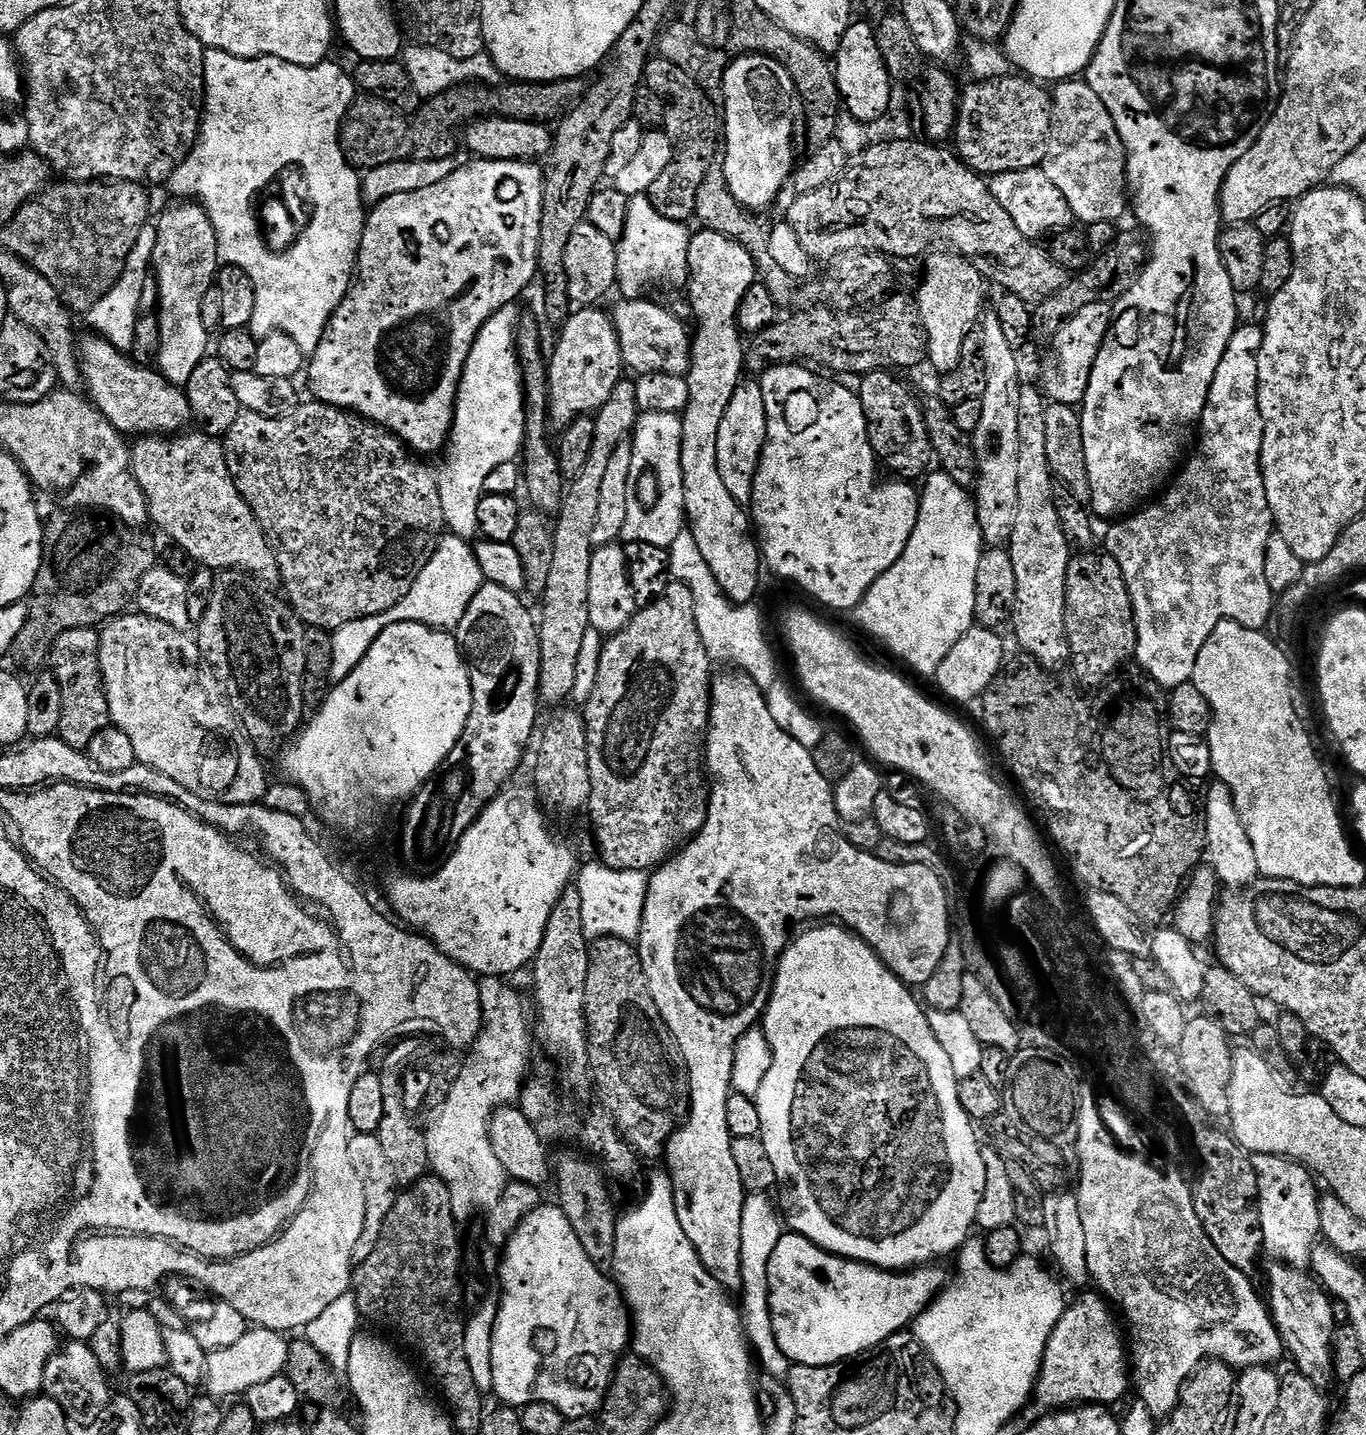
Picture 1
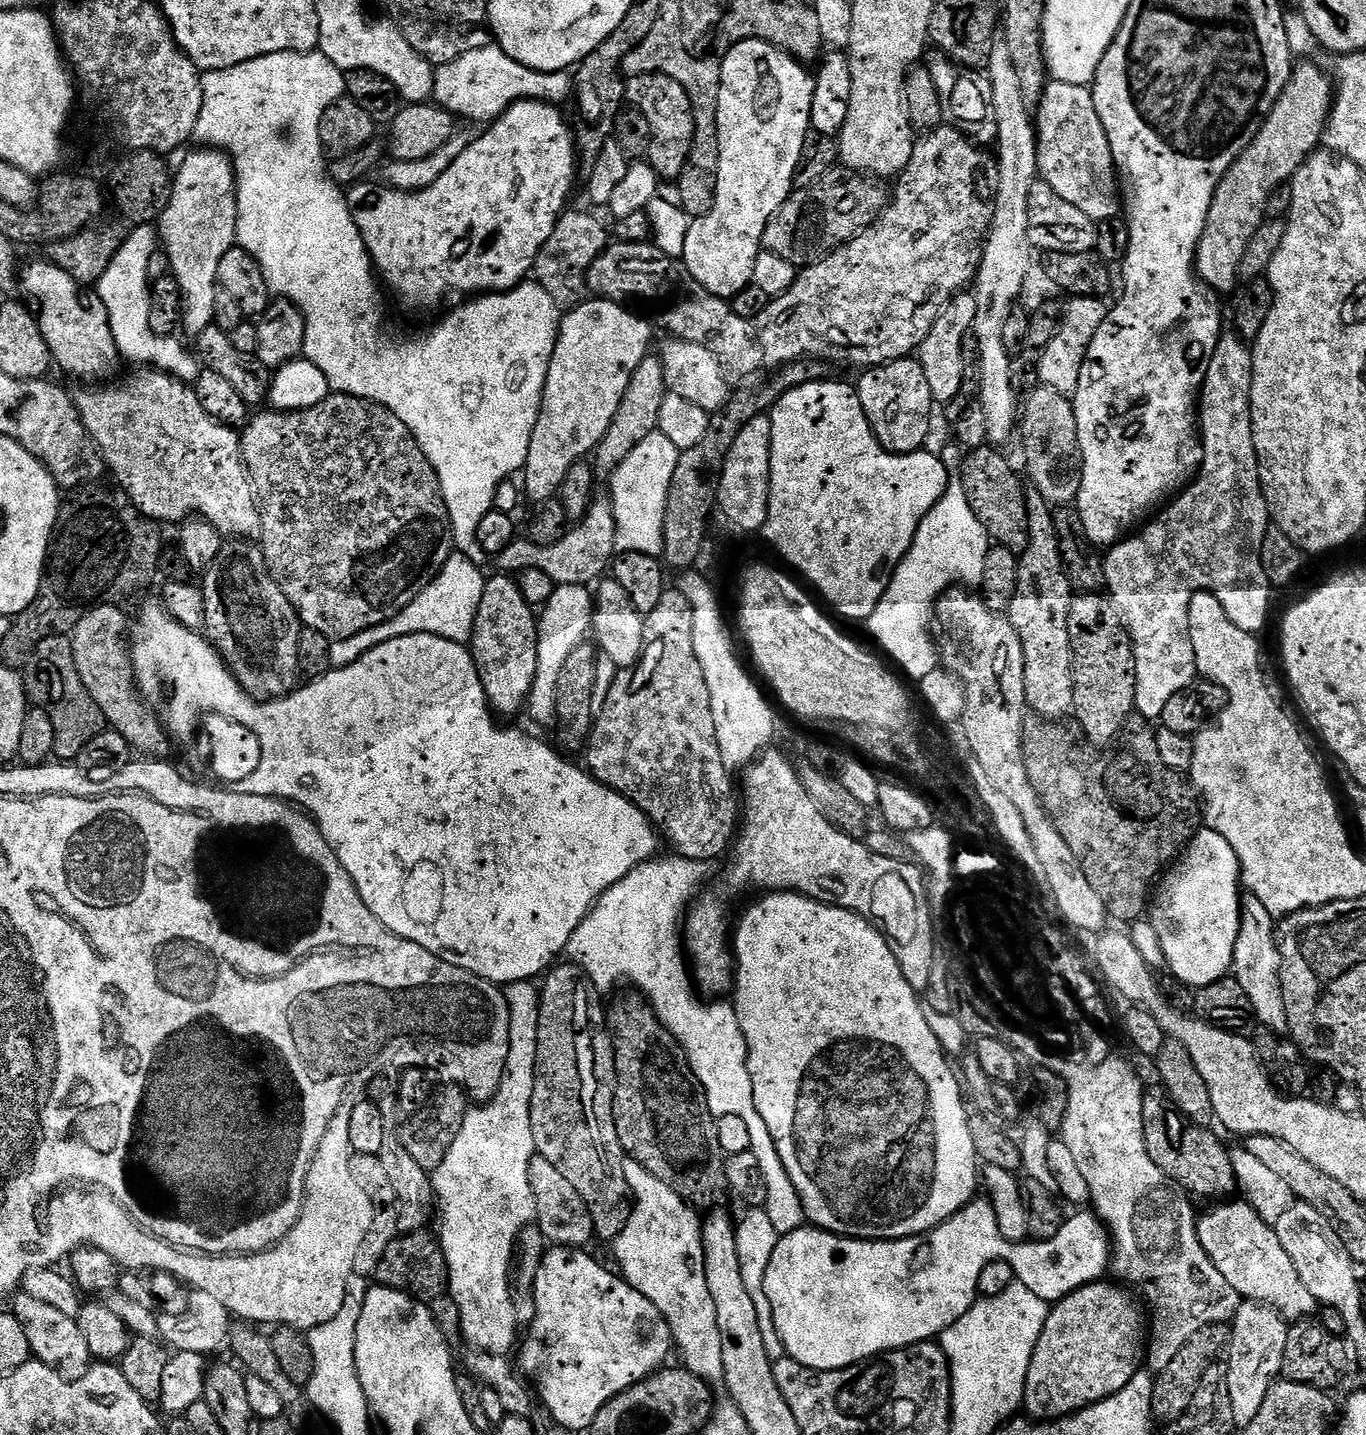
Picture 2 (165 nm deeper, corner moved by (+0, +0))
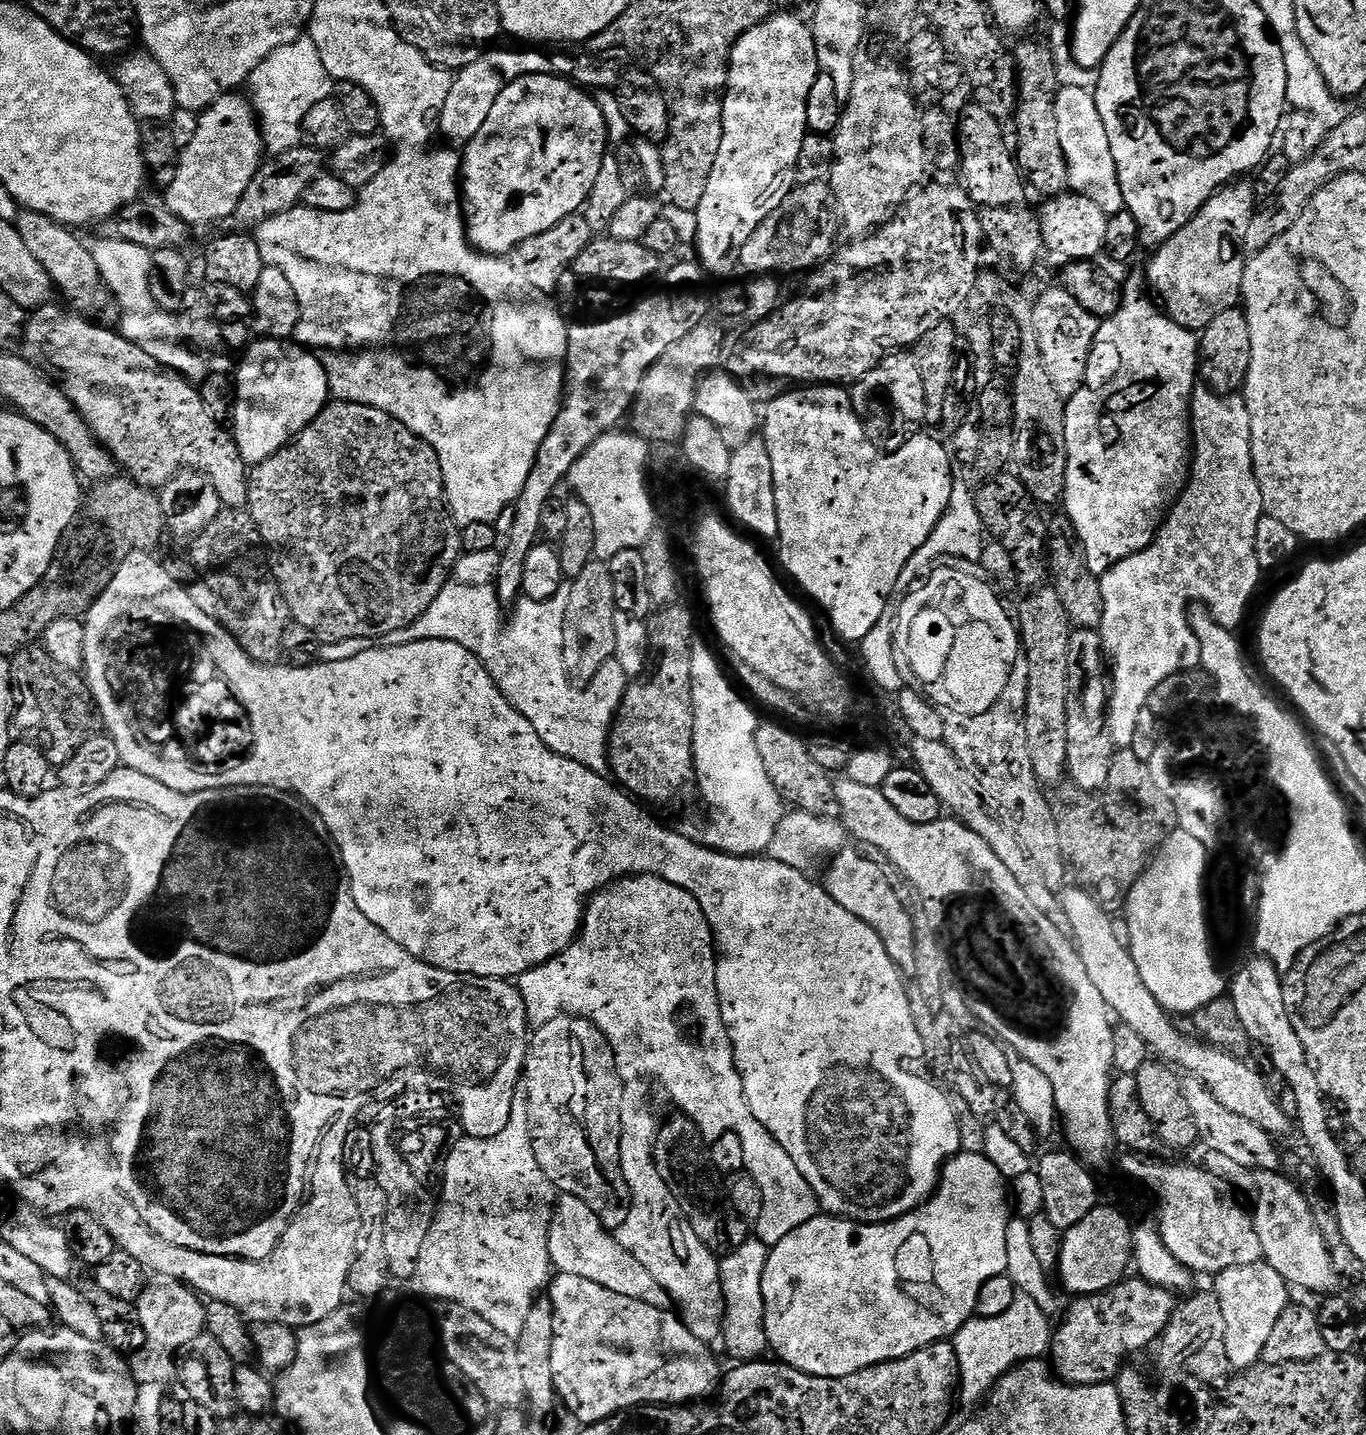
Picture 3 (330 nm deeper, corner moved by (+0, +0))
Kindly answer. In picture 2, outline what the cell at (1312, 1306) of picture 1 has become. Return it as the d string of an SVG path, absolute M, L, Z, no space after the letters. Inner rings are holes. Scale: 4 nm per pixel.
M1224 1202L1209 1207L1212 1209L1196 1221L1196 1237L1200 1239L1202 1250L1206 1250L1210 1262L1218 1266L1218 1274L1222 1274L1222 1278L1226 1278L1226 1282L1230 1282L1230 1286L1234 1286L1234 1290L1245 1301L1270 1306L1289 1322L1315 1317L1318 1305L1314 1294L1310 1294L1310 1289L1302 1282L1294 1262L1290 1262L1290 1254L1286 1254L1286 1249L1282 1247L1282 1242L1278 1242L1275 1227L1263 1220L1248 1203L1232 1203Z

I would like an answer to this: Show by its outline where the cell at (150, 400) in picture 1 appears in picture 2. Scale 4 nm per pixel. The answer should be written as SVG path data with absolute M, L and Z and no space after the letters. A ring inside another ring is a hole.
M47 258L32 260L25 268L23 265L18 280L40 303L38 319L42 338L46 338L46 346L50 346L57 369L60 367L64 372L73 372L81 376L84 382L99 381L107 377L104 376L107 372L115 370L116 363L121 363L122 357L110 330L110 314L97 292L80 284L69 272Z

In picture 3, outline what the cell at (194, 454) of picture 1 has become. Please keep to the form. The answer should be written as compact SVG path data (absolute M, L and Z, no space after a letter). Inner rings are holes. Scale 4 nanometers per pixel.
M45 306L31 313L30 319L24 325L22 355L24 359L31 362L36 368L42 369L46 375L58 381L60 389L66 394L66 398L70 398L70 402L74 402L78 414L82 414L86 426L90 426L90 430L96 435L101 446L115 458L117 465L122 469L123 475L144 488L159 490L164 487L166 482L170 482L170 478L174 478L179 472L184 471L185 468L192 468L195 472L206 474L210 478L210 482L214 482L214 490L218 490L218 498L225 509L247 509L249 465L245 464L242 454L238 450L235 435L225 425L214 422L214 418L210 418L210 414L206 414L206 406L202 406L199 387L195 383L181 378L177 373L160 365L157 360L150 358L150 354L146 354L146 350L134 346L134 342L130 342L126 337L121 336L119 331L112 329L111 332L108 329L111 327L101 326L99 323L93 322L91 319L79 314L69 314L67 311L64 311L65 313L59 312L58 309L52 307Z

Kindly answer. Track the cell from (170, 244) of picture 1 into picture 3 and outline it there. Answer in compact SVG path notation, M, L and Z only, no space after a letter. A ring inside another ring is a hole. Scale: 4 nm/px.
M229 94L219 96L212 105L199 113L196 129L188 140L188 145L183 145L178 156L176 173L171 184L167 185L166 203L178 218L189 229L208 228L211 224L219 225L230 214L234 214L234 206L246 194L246 186L250 186L250 178L260 169L260 165L266 156L266 141L260 135L260 125L252 101L247 95Z

